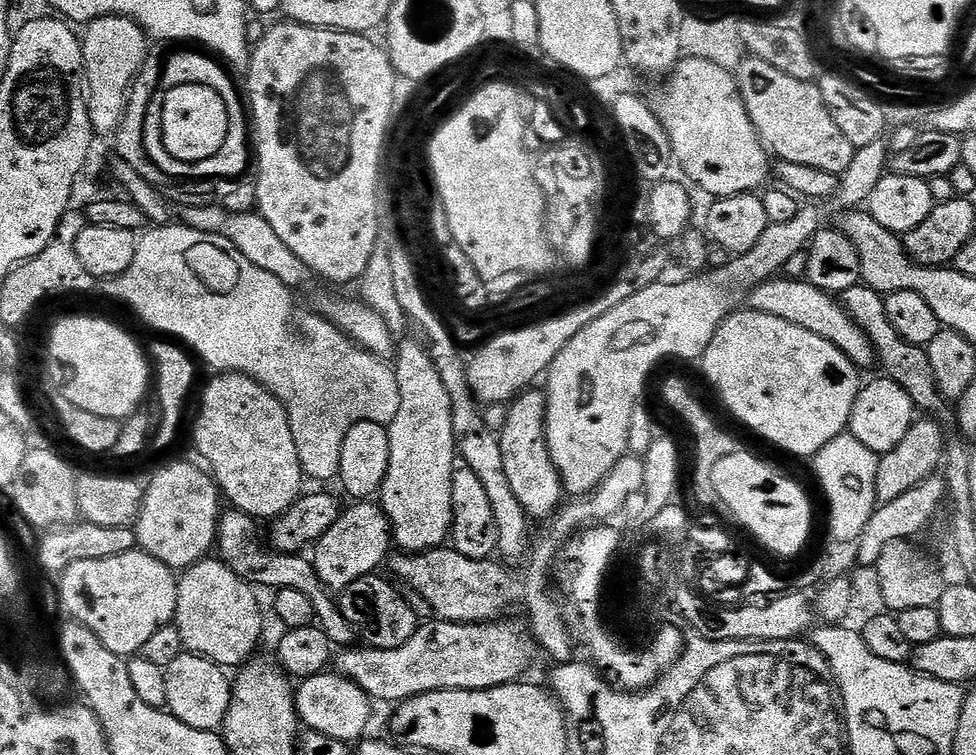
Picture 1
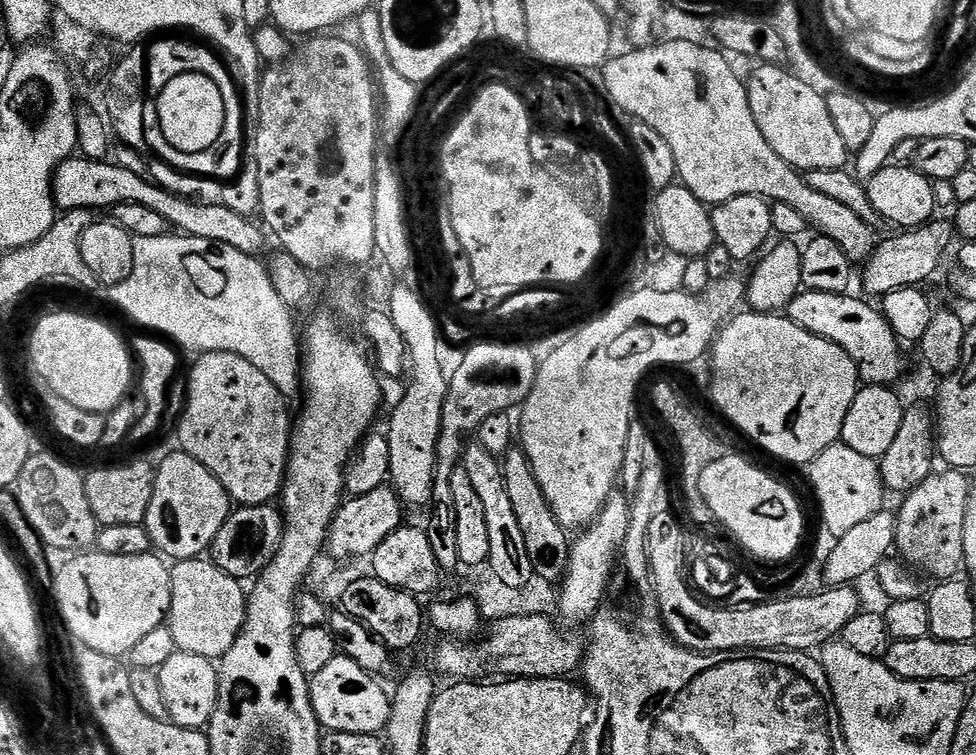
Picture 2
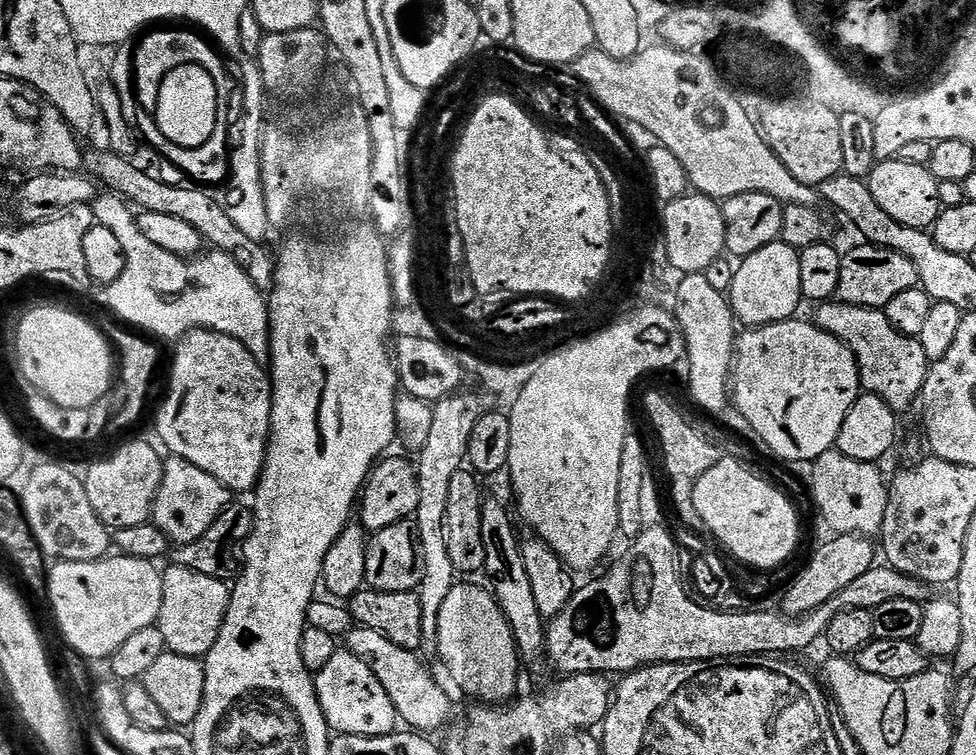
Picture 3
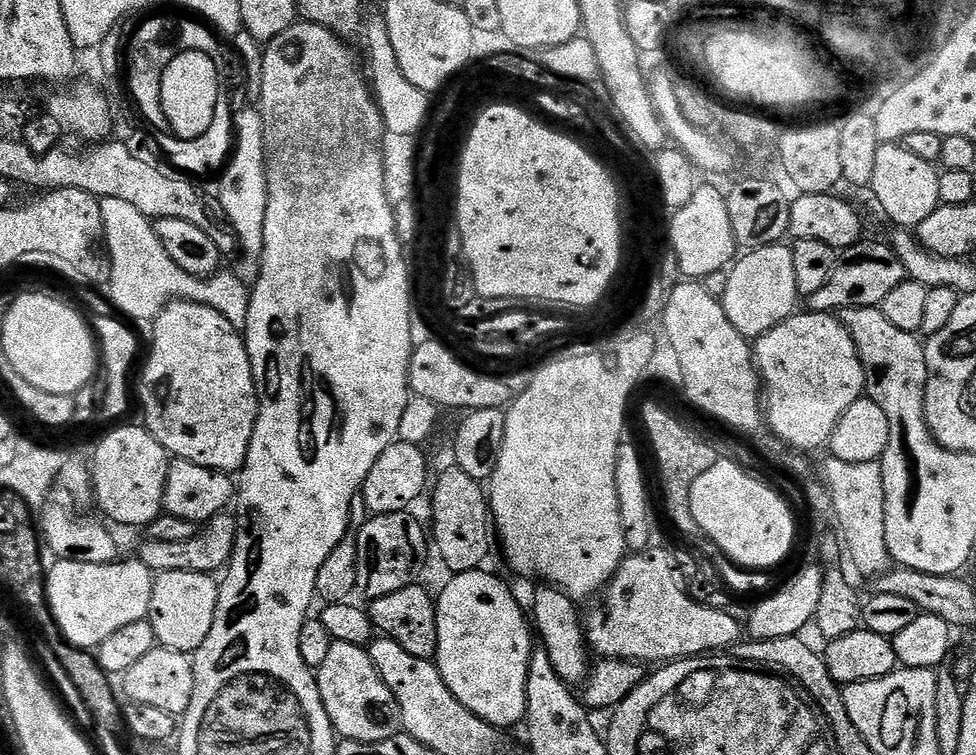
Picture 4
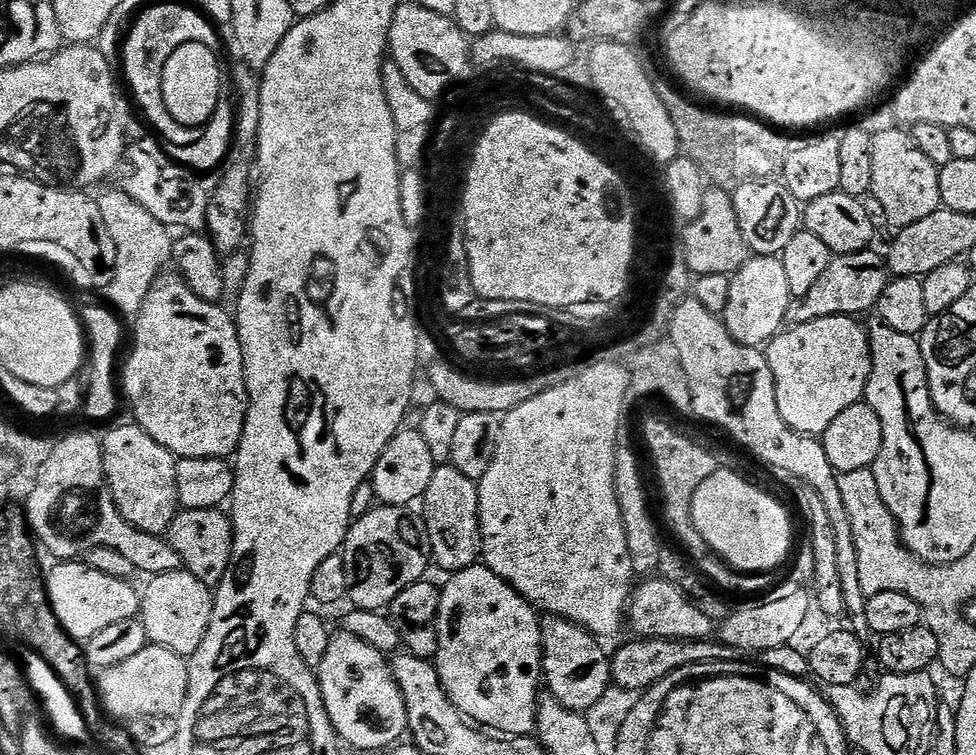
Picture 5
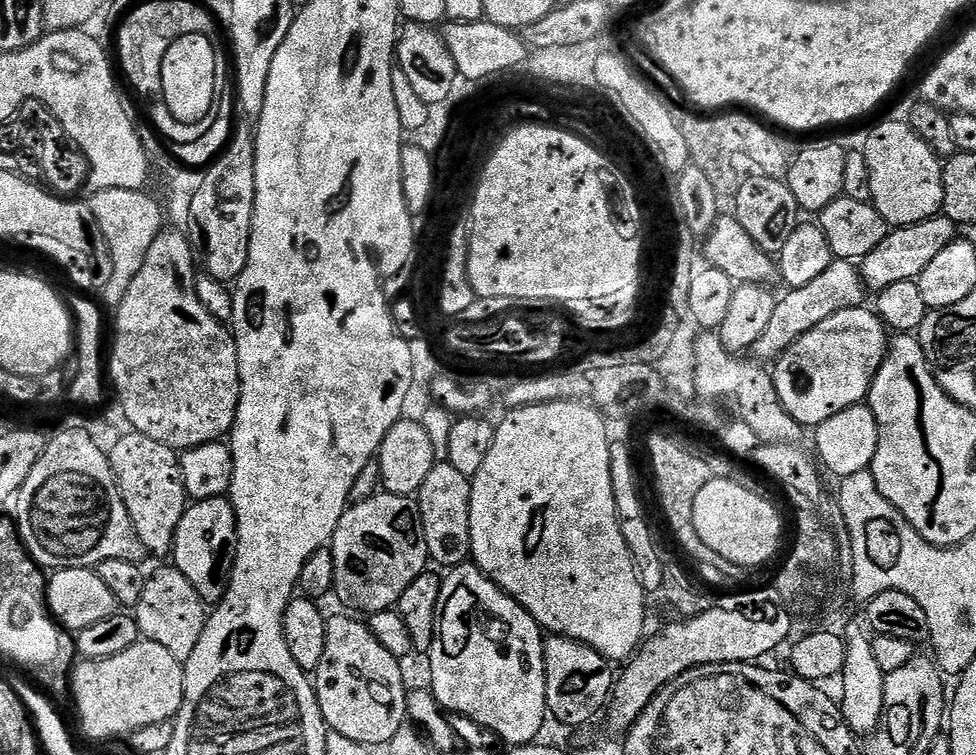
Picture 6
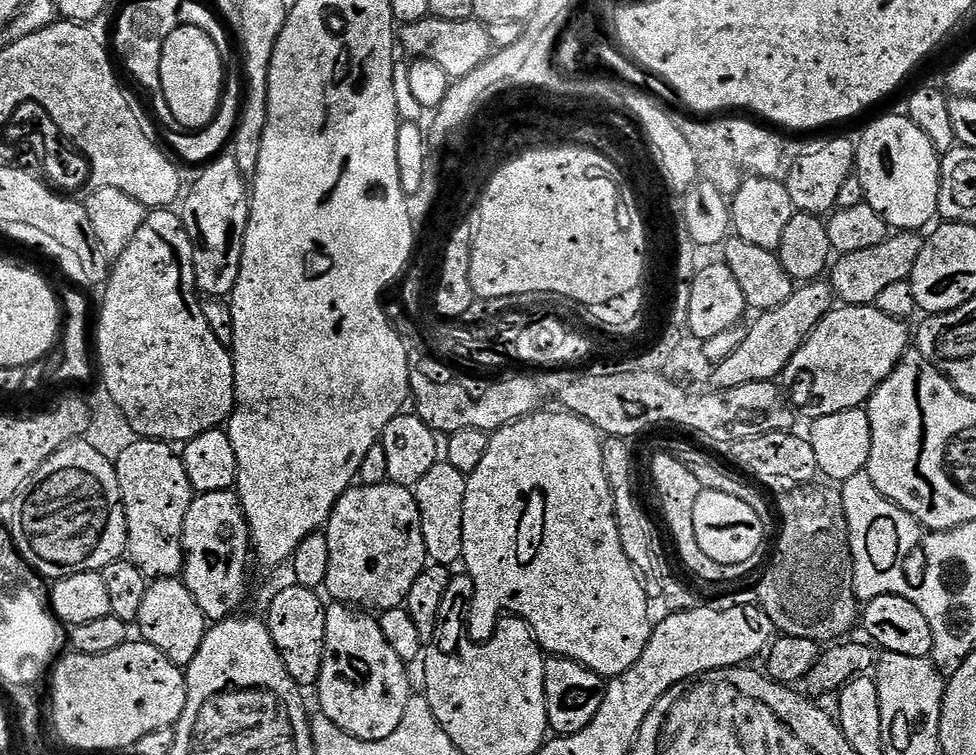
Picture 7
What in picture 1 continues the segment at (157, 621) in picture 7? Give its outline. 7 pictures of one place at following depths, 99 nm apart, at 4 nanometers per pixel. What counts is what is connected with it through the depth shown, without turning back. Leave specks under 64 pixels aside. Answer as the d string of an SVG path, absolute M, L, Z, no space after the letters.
M205 558L183 569L178 576L178 606L174 623L182 634L185 653L206 658L225 670L236 670L249 663L264 636L264 612L255 594L253 585L234 574L234 570L226 567L219 558Z

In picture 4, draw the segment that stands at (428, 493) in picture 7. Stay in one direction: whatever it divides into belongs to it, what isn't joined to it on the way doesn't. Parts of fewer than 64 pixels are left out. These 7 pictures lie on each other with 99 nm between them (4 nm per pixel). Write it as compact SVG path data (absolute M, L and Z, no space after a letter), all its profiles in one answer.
M449 466L448 469L445 470L444 473L441 474L440 477L435 477L434 483L431 485L430 488L430 496L432 492L432 528L430 524L430 540L431 543L434 545L434 552L440 555L440 560L442 563L445 564L446 567L449 568L449 573L455 574L458 572L475 572L477 569L481 567L480 564L483 562L484 559L488 556L488 532L490 536L490 500L489 497L486 495L486 488L483 483L479 480L475 480L474 478L470 478L470 474L466 474L462 471L461 468L457 468L455 466Z

